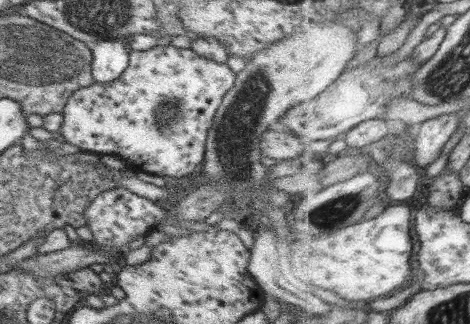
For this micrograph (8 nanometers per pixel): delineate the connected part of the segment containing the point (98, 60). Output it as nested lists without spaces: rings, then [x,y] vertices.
[[[115,38],[97,40],[90,47],[90,73],[94,81],[106,84],[119,77],[127,67],[128,52],[125,41]]]

